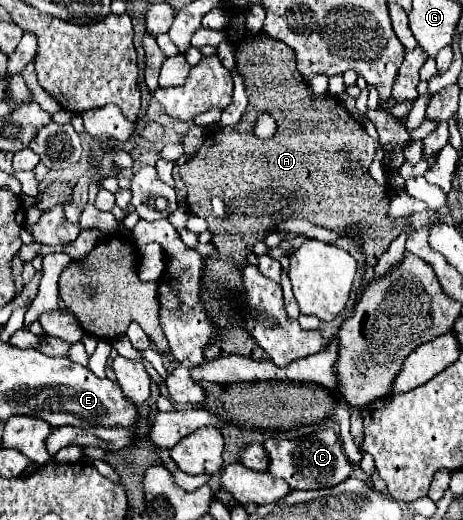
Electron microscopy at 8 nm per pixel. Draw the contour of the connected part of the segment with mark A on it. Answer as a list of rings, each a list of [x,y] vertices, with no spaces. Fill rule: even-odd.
[[[265,34],[247,38],[239,44],[235,62],[249,96],[247,110],[235,126],[207,134],[197,154],[179,166],[179,176],[187,186],[187,206],[191,214],[207,220],[213,236],[211,244],[215,246],[215,254],[209,254],[203,260],[201,296],[211,324],[217,328],[217,338],[203,350],[203,356],[211,360],[223,352],[263,360],[267,354],[263,354],[263,350],[255,346],[255,338],[247,334],[243,316],[235,314],[239,308],[223,300],[243,294],[243,278],[239,270],[247,264],[253,246],[271,234],[283,216],[285,220],[305,218],[329,230],[343,230],[347,224],[357,224],[359,240],[375,234],[375,246],[363,246],[367,270],[361,288],[373,280],[377,260],[387,252],[389,242],[393,242],[409,220],[393,220],[387,216],[389,194],[379,194],[379,198],[367,194],[367,198],[359,198],[359,194],[355,194],[355,180],[351,180],[351,176],[343,178],[345,166],[363,162],[371,146],[363,146],[363,154],[359,154],[359,122],[337,98],[329,94],[313,98],[311,88],[295,70],[295,52],[287,44],[271,40]],[[263,112],[271,114],[277,122],[277,132],[271,140],[259,140],[253,134],[255,120]],[[343,148],[349,150],[349,156],[339,154]],[[213,196],[219,196],[225,202],[229,214],[227,220],[213,214]]]

